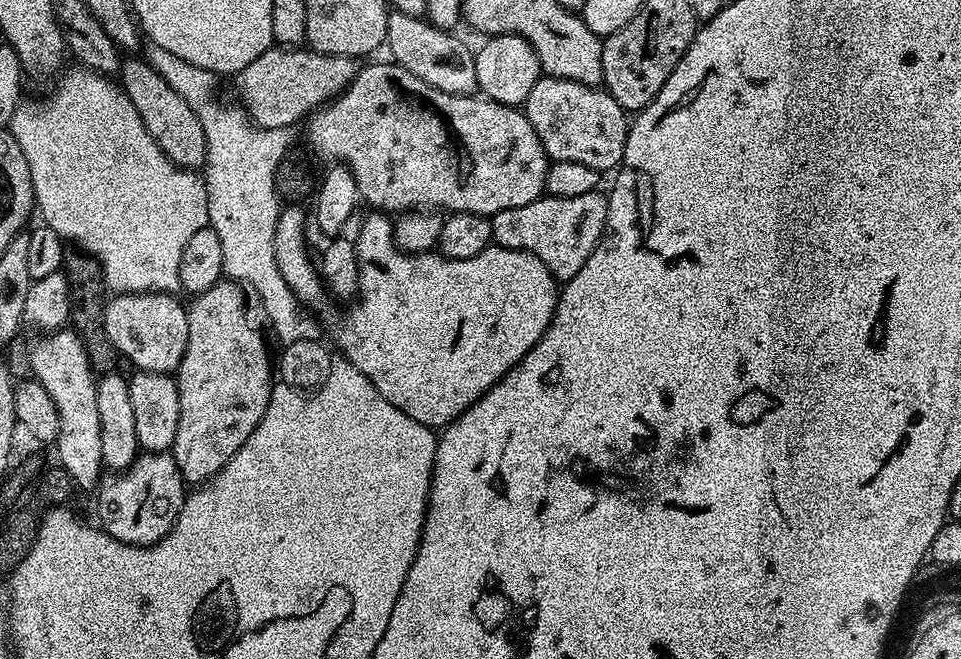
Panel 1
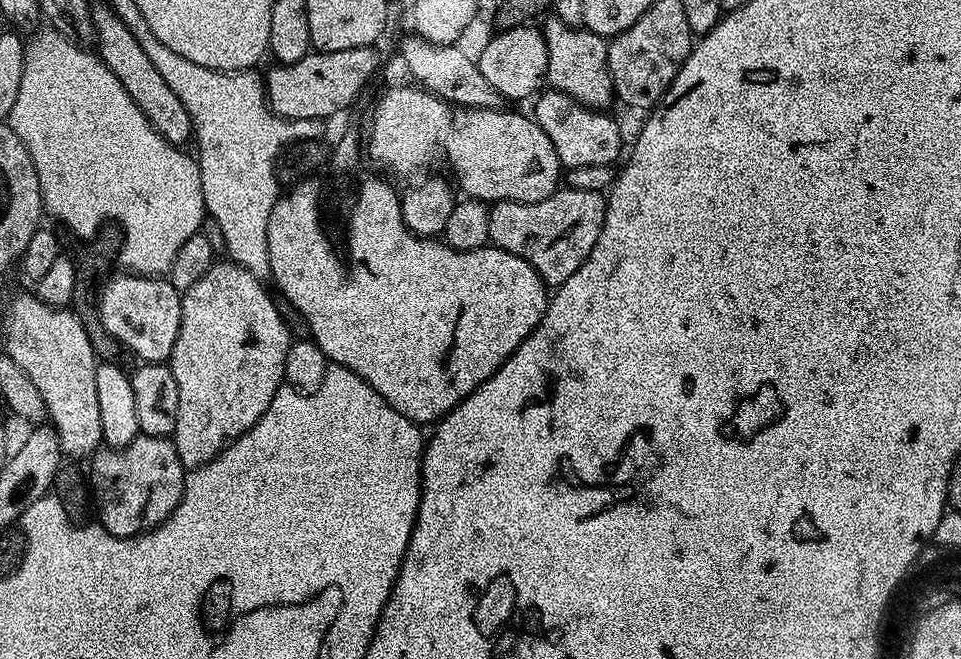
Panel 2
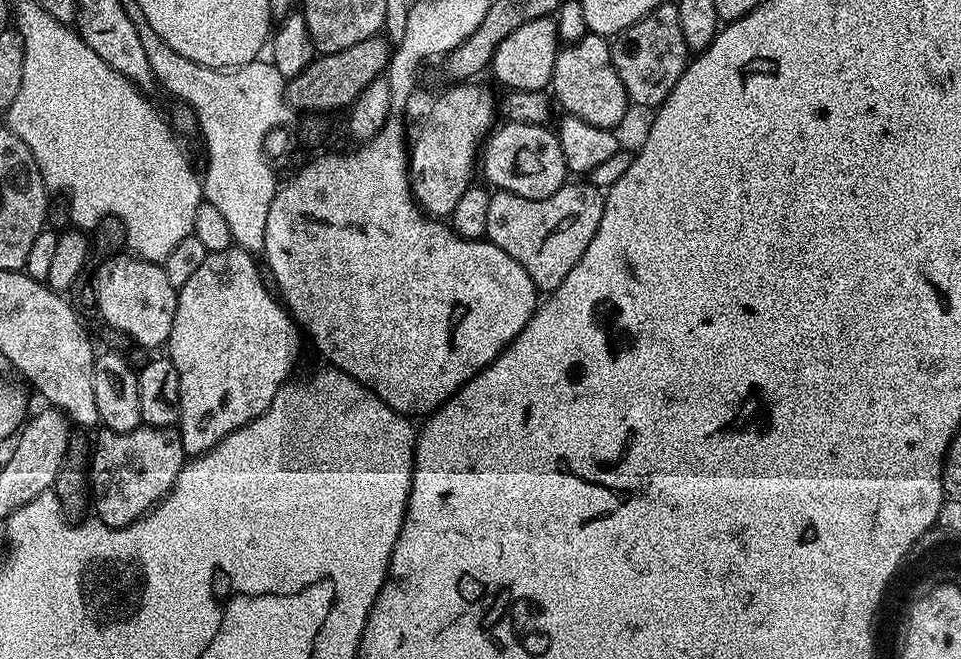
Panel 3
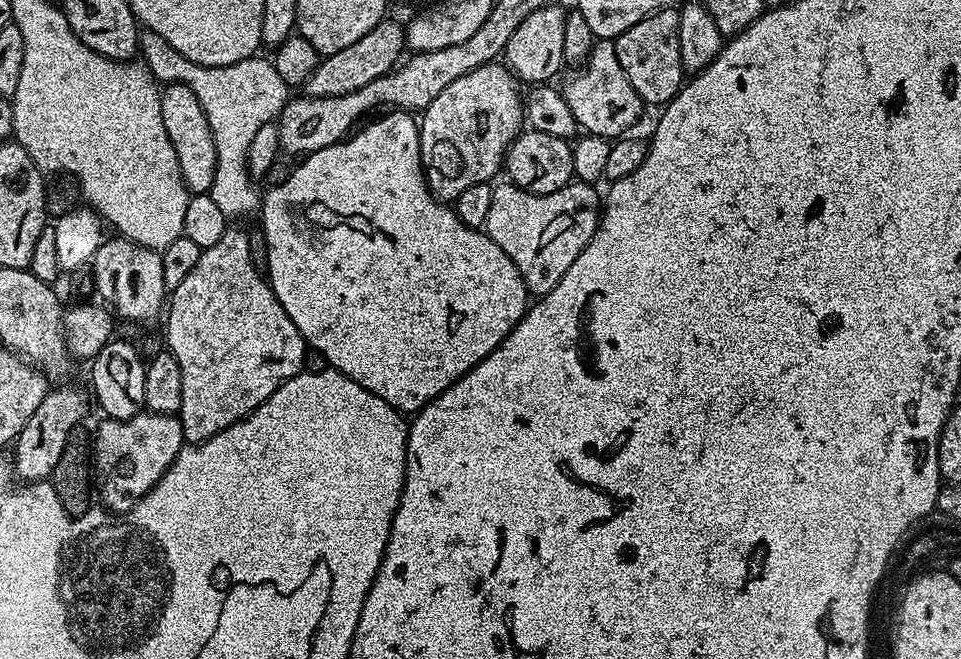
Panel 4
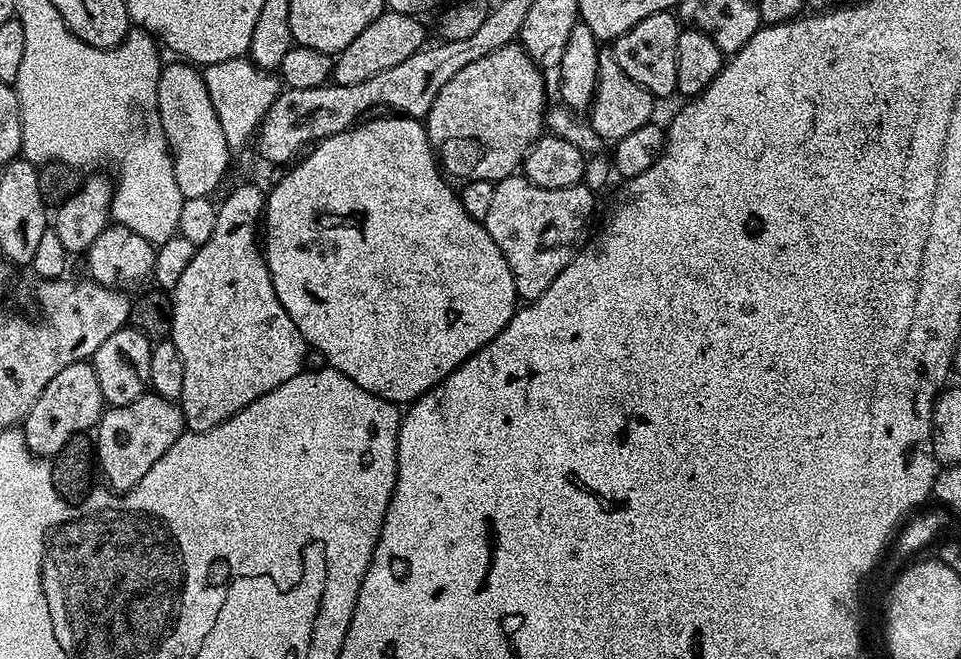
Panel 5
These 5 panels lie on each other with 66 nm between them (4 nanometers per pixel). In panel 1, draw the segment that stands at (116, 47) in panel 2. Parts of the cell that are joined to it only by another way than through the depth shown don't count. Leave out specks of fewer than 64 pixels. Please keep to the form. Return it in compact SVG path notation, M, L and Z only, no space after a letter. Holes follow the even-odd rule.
M125 59L120 65L118 83L125 94L134 102L134 110L138 110L138 118L150 130L150 138L158 142L158 146L179 168L200 170L206 158L206 133L202 130L202 122L198 122L198 114L190 110L190 106L177 92L143 59Z

